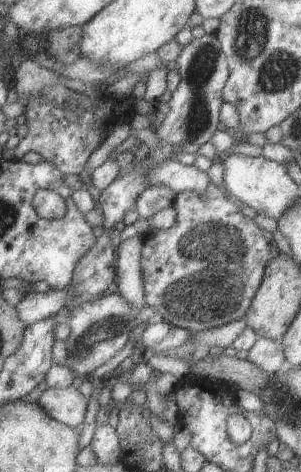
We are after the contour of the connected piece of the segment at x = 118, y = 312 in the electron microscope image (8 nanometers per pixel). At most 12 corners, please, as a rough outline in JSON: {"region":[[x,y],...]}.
{"region":[[115,289],[76,307],[64,366],[82,379],[155,322]]}

